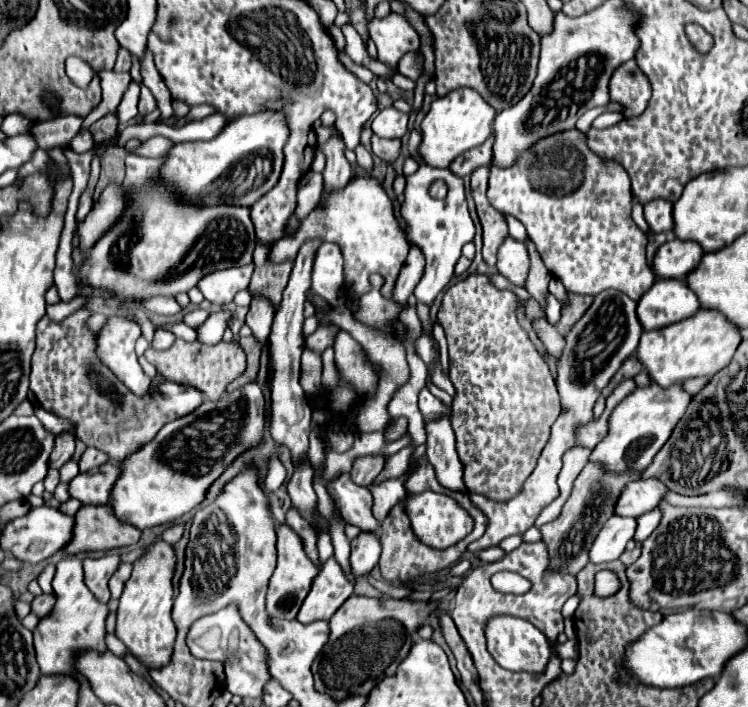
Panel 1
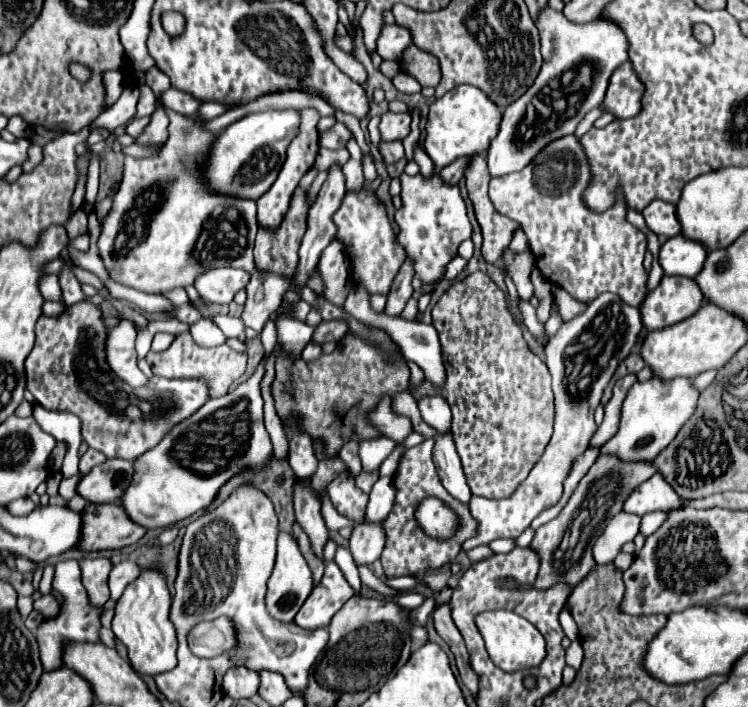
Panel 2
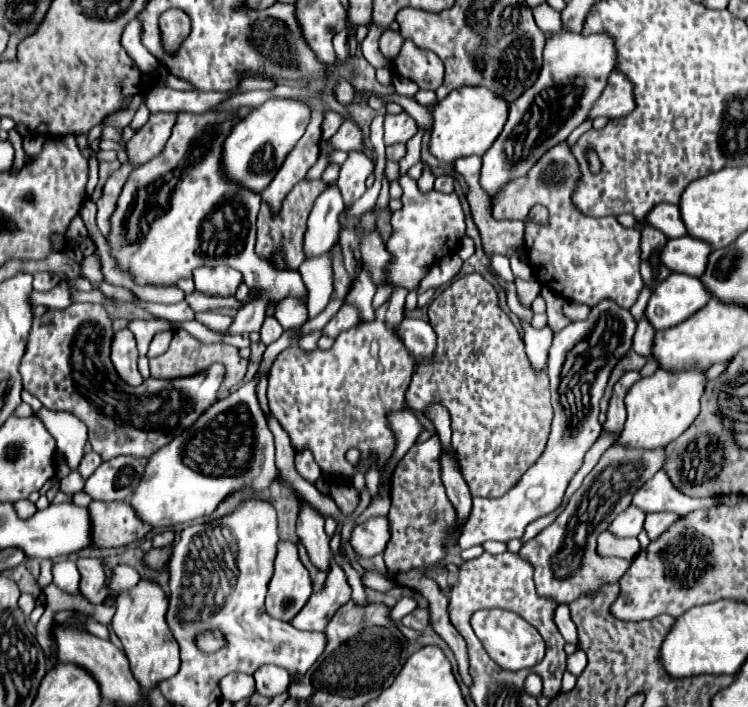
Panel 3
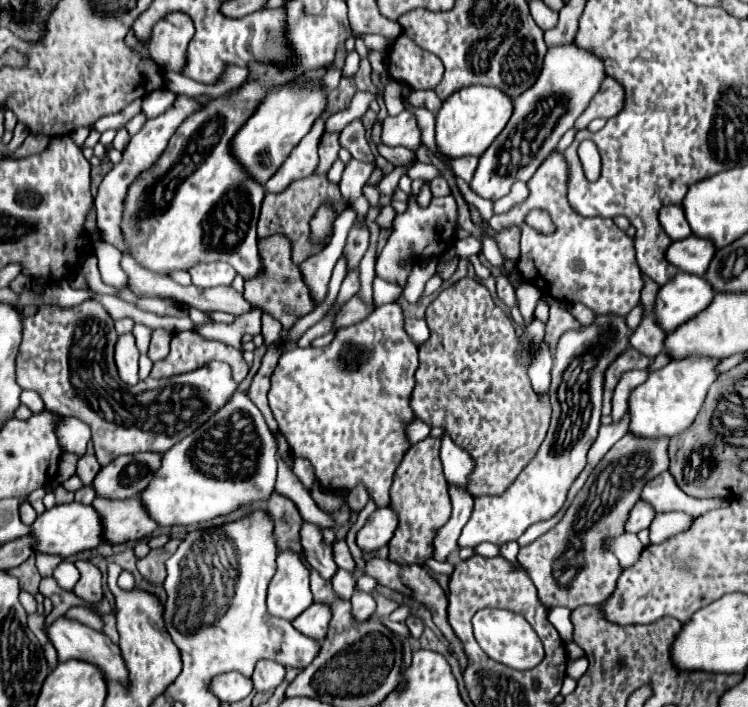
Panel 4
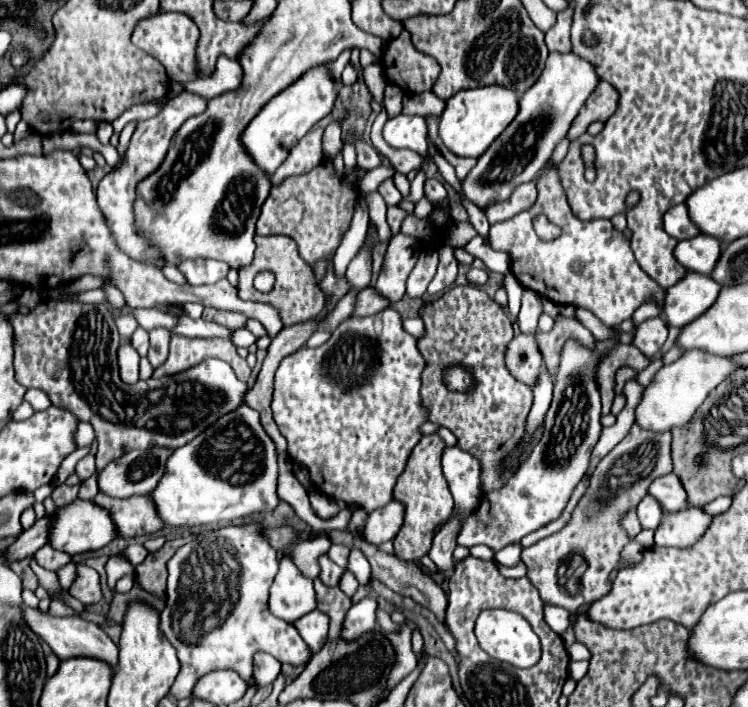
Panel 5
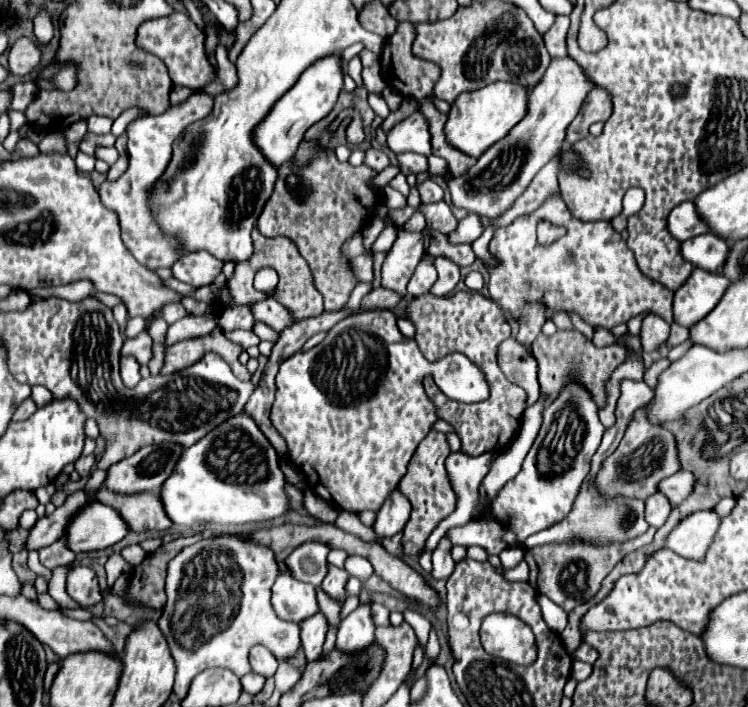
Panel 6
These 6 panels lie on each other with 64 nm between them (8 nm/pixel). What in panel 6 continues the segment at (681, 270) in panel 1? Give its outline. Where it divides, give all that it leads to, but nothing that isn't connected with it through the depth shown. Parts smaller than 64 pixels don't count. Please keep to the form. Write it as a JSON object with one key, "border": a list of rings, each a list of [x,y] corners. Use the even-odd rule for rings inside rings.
{"border":[[[706,232],[696,238],[690,238],[680,244],[680,254],[694,268],[702,268],[708,272],[718,272],[728,256],[728,244],[720,236]]]}

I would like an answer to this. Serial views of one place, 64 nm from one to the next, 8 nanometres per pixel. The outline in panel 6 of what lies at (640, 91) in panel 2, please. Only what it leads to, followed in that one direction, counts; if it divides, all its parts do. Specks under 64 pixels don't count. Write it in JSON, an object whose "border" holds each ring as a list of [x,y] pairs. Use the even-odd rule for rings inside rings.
{"border":[[[592,88],[588,98],[582,104],[580,114],[570,124],[566,132],[566,142],[572,144],[584,136],[588,136],[588,128],[594,122],[606,122],[612,114],[612,96],[608,96],[606,88]]]}

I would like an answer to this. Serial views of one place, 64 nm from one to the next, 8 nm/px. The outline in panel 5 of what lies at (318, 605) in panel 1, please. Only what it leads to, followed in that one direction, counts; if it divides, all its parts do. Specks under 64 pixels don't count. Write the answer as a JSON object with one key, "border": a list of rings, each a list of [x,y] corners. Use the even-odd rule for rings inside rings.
{"border":[[[346,570],[346,572],[342,574],[338,586],[340,586],[340,590],[342,590],[346,596],[352,598],[352,594],[354,594],[356,588],[358,588],[358,580],[356,580],[356,576],[354,576],[350,570]],[[320,610],[308,612],[306,616],[298,618],[294,622],[294,626],[298,628],[300,636],[306,640],[306,644],[312,648],[312,652],[318,652],[326,640],[328,634],[328,616]]]}

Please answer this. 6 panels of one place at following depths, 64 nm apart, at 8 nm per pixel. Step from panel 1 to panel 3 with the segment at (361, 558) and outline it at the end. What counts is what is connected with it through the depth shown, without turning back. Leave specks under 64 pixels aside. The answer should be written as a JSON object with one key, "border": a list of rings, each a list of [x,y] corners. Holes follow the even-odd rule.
{"border":[[[372,518],[364,524],[354,526],[350,544],[360,558],[372,558],[386,548],[388,538],[390,538],[388,520],[386,518]]]}

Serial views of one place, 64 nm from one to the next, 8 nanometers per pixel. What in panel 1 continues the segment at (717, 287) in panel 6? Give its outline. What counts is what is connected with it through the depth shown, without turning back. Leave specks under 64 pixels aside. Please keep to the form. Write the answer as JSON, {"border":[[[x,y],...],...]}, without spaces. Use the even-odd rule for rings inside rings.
{"border":[[[670,278],[670,280],[656,280],[652,284],[652,288],[638,300],[636,314],[644,330],[656,330],[656,328],[664,328],[674,322],[690,318],[698,308],[700,306],[696,304],[696,294],[686,286],[686,282]]]}

